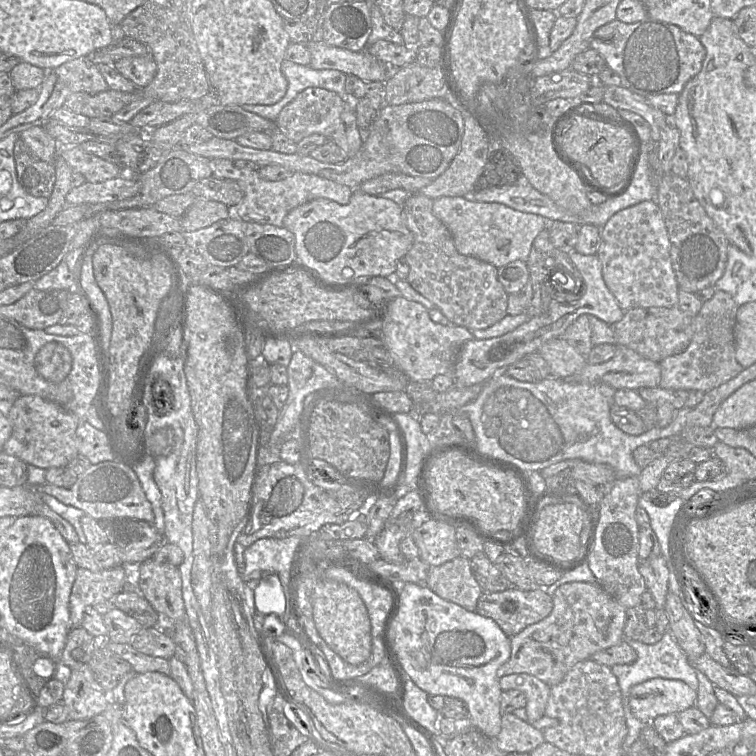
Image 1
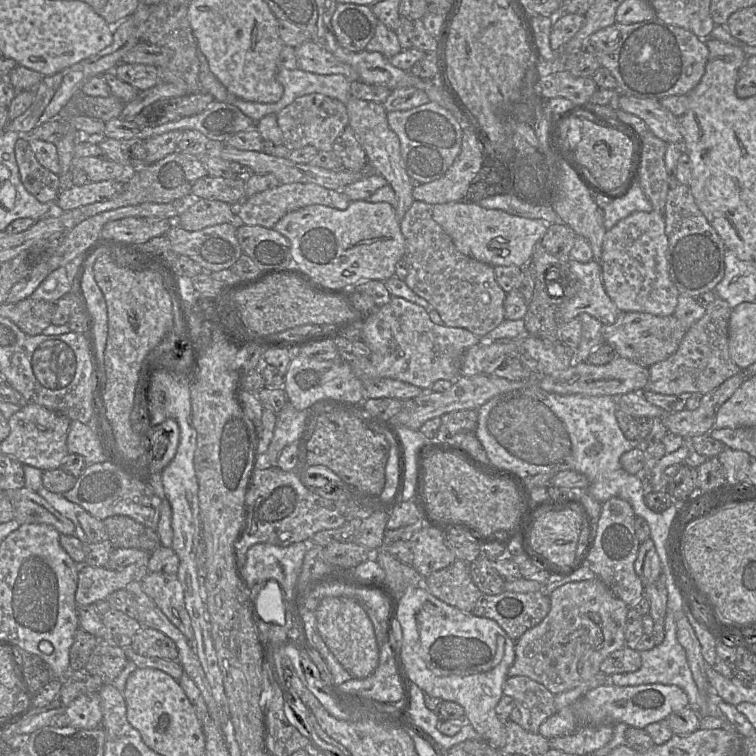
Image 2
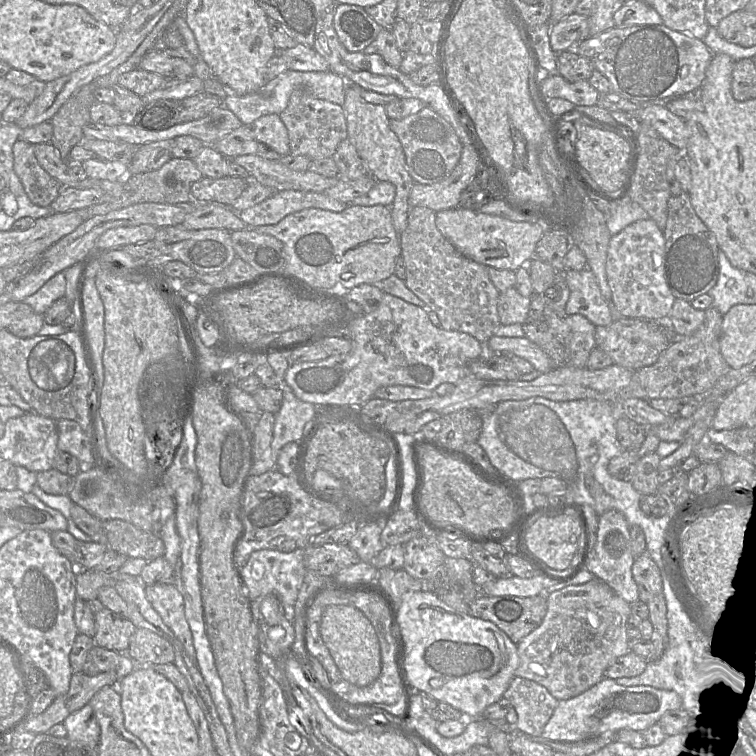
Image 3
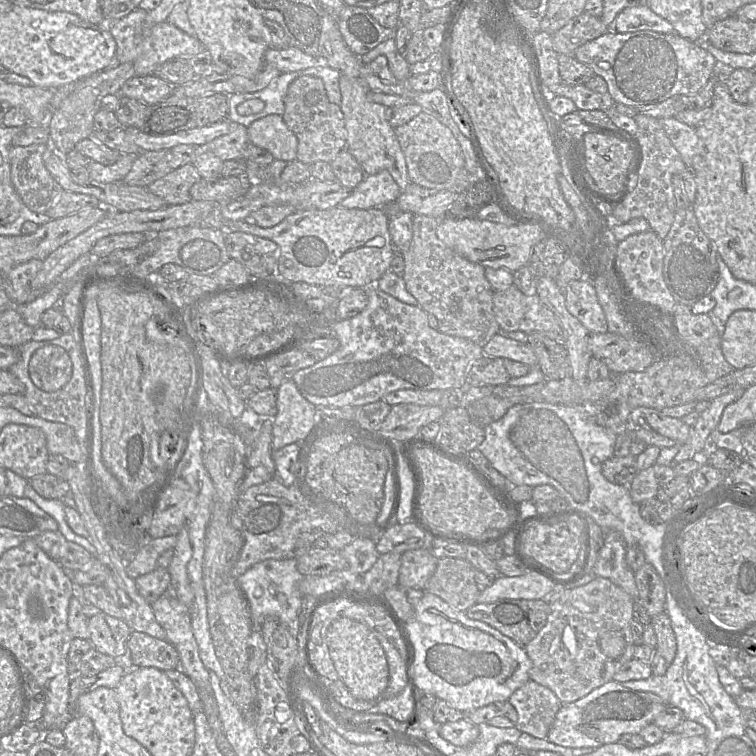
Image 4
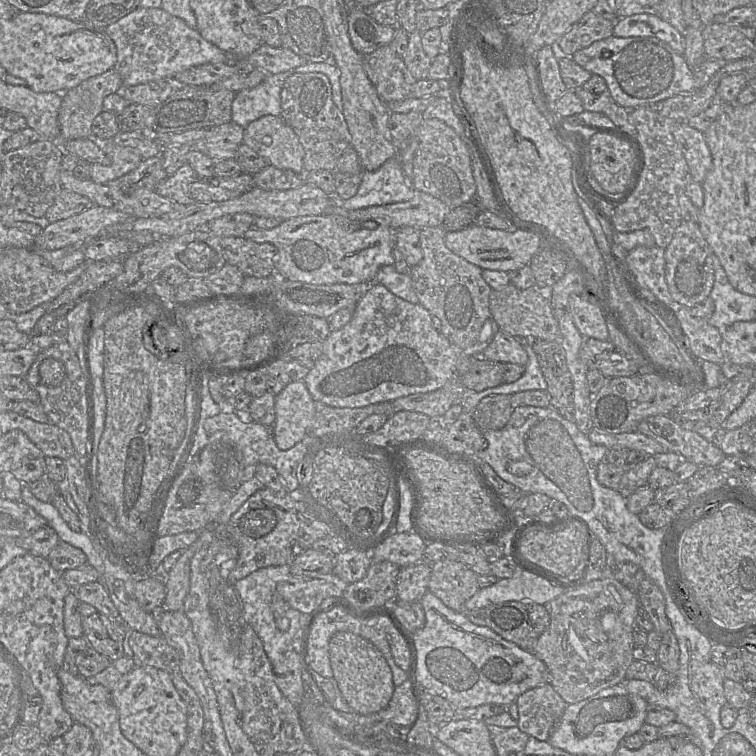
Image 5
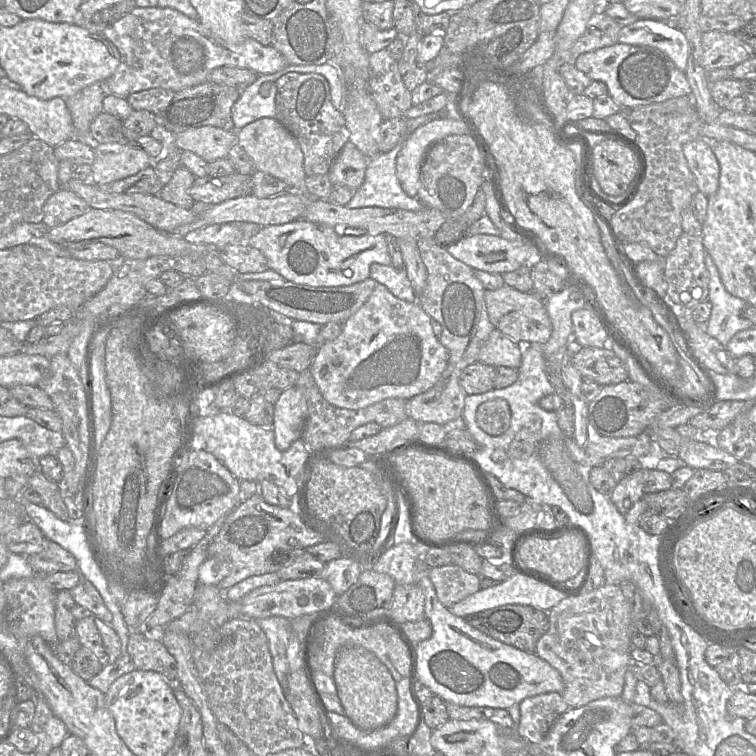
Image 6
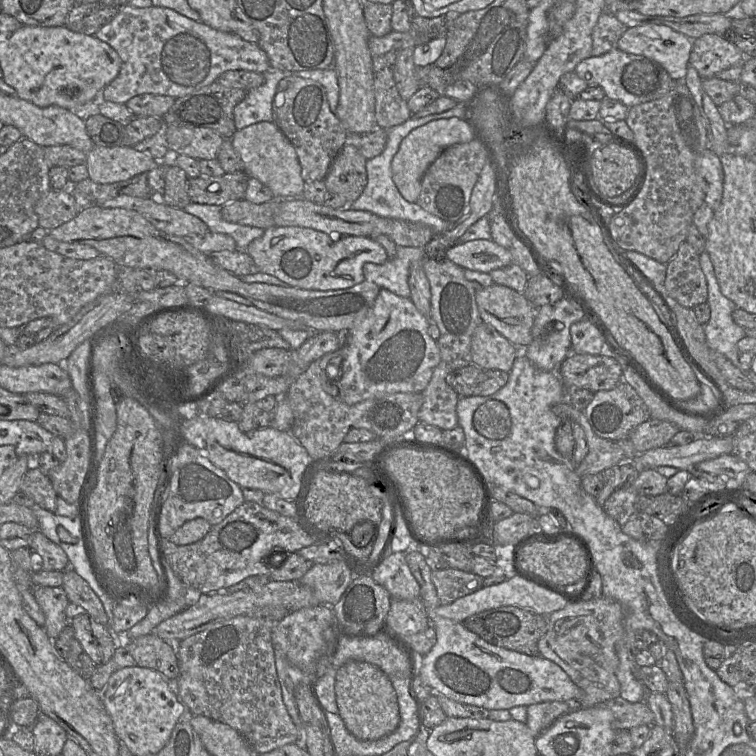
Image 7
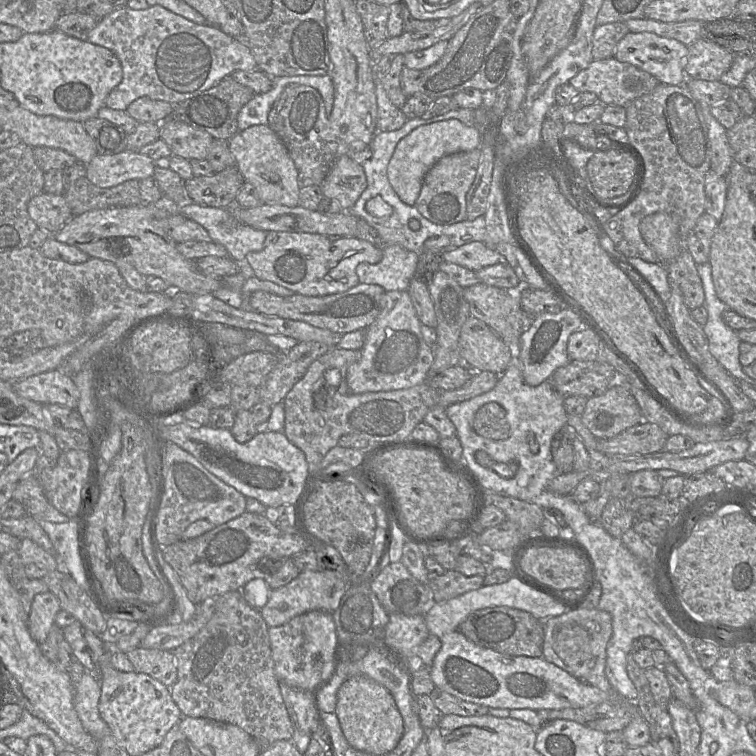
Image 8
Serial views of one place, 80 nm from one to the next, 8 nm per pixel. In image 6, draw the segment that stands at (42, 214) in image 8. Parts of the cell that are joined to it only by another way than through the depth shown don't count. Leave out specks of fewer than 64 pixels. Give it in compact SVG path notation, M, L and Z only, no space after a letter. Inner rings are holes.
M61 187L46 200L43 206L43 222L50 229L82 215L88 207L83 198Z

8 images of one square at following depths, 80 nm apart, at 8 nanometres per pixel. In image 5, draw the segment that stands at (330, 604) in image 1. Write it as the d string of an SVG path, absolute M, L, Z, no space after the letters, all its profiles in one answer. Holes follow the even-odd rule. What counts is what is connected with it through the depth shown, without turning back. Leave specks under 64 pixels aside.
M337 632L329 640L329 658L333 678L354 712L369 715L388 706L395 689L392 672L384 656L370 641L351 632Z

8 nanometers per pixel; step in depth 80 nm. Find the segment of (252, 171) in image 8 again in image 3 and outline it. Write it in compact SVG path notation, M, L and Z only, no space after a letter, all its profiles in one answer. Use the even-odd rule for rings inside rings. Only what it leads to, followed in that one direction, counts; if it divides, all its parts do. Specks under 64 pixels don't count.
M279 114L261 116L251 125L255 139L279 153L281 156L291 154L289 135Z

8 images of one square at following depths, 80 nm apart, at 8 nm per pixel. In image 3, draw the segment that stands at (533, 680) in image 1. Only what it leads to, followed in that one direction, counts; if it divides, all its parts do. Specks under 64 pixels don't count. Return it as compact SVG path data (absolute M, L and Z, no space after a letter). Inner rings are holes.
M514 677L503 698L515 709L518 720L515 728L530 737L542 735L558 700L542 685L522 677Z

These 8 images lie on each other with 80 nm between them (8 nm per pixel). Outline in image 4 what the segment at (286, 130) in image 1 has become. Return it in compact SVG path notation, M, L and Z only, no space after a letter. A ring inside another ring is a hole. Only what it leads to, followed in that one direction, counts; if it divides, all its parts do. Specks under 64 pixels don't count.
M301 76L294 80L288 87L284 97L284 105L285 110L282 119L297 137L297 159L299 161L307 165L318 161L331 163L342 150L347 149L347 130L342 109L328 101L324 83L320 78Z

